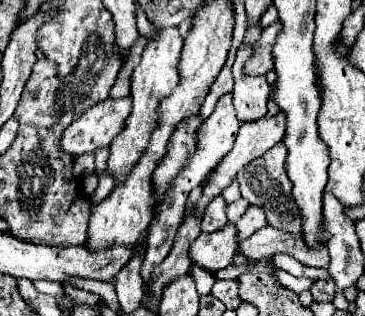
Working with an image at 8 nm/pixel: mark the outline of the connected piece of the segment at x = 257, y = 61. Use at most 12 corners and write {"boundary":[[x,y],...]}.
{"boundary":[[272,23],[252,45],[246,75],[272,69],[272,45],[280,23]]}

